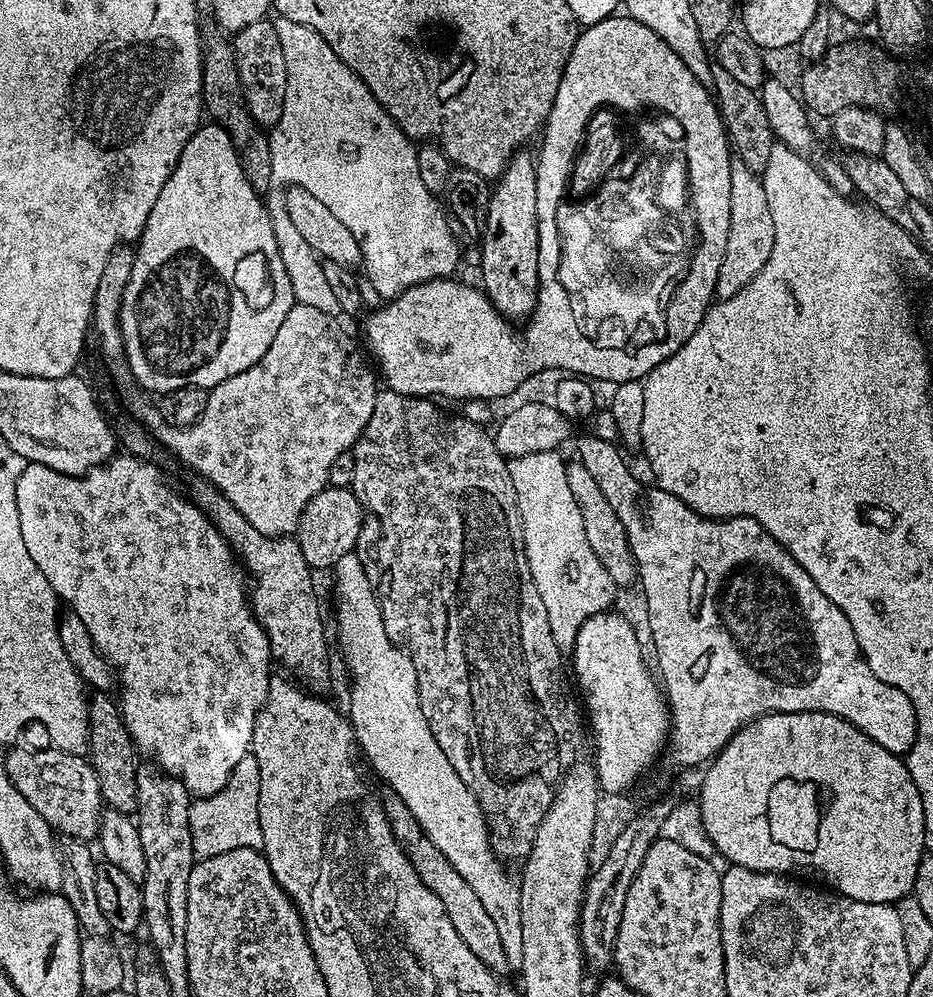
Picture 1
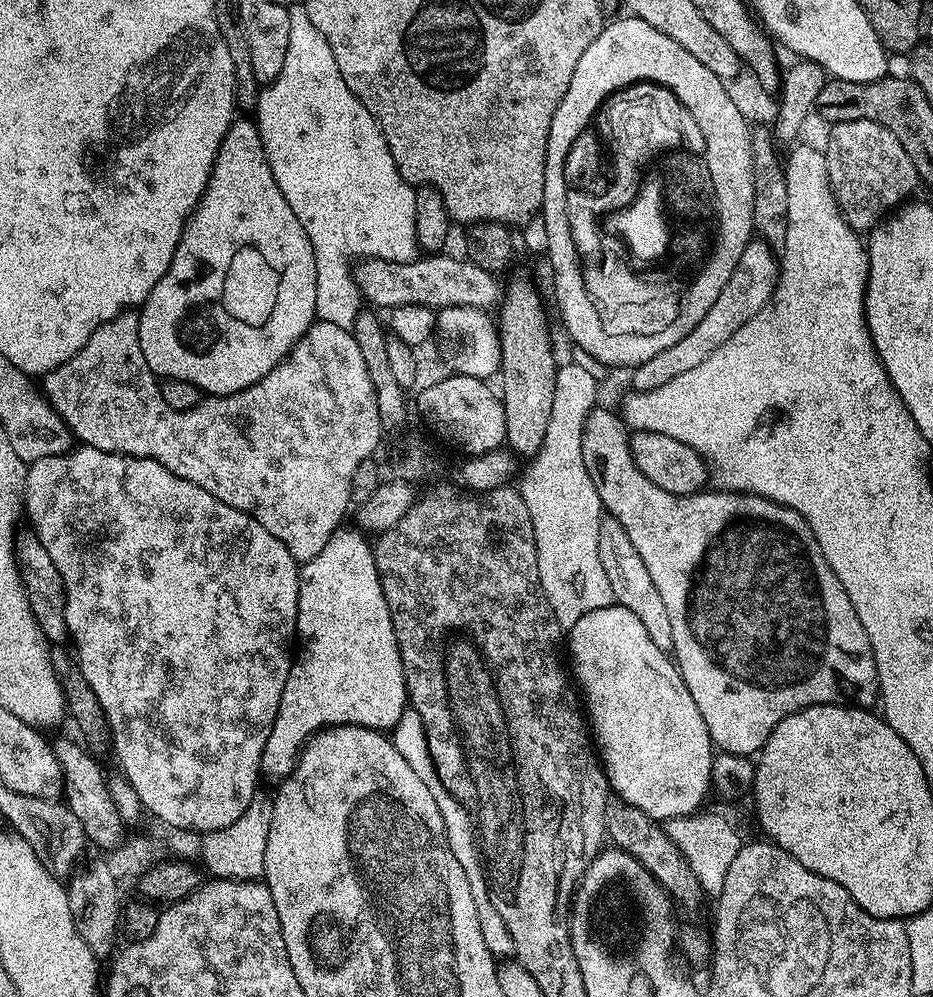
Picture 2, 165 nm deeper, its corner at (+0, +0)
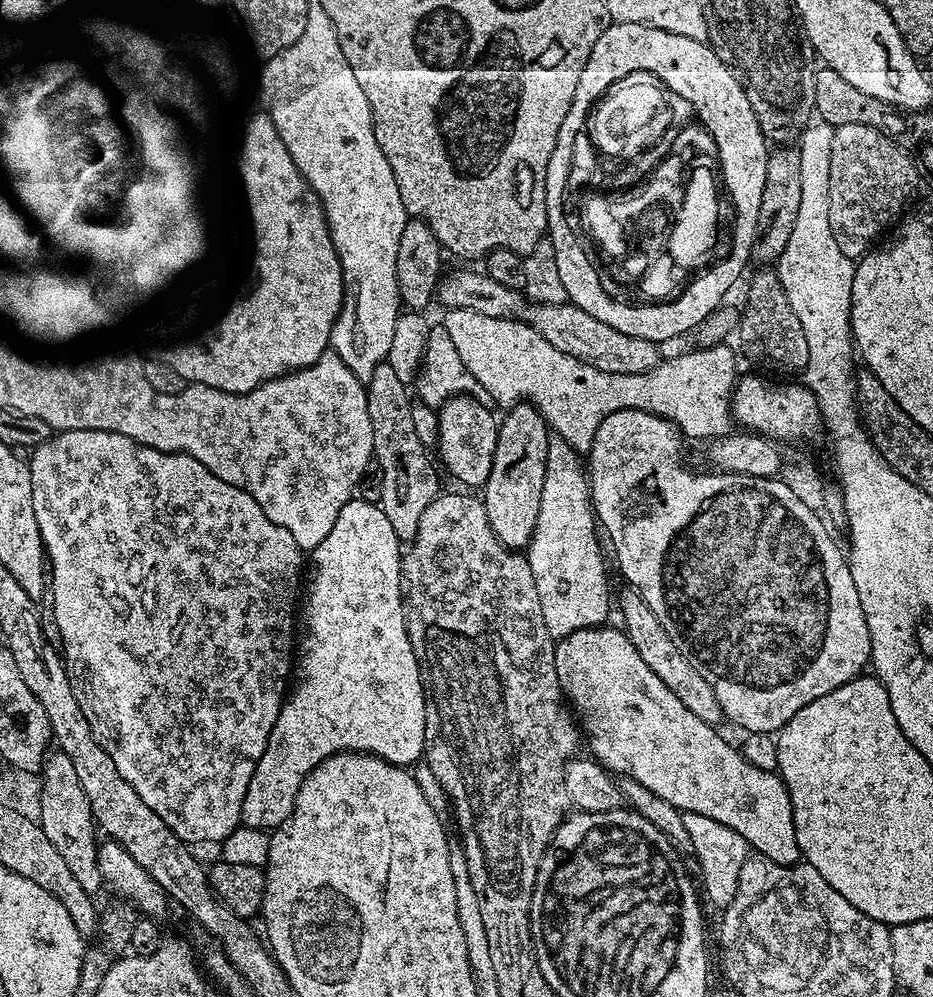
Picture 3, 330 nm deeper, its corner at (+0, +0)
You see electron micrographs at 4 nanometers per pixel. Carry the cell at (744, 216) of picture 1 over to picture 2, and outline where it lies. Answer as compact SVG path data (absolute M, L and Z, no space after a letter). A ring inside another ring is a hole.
M752 239L746 246L746 250L742 250L730 282L726 282L722 294L718 294L714 306L710 306L710 310L706 313L706 318L702 318L702 322L698 322L698 326L694 326L690 334L686 334L688 368L694 370L694 366L706 362L706 358L710 358L714 350L718 350L718 346L722 346L722 342L730 338L730 334L742 330L742 326L746 326L750 318L754 318L762 309L767 308L776 295L779 282L780 262L777 253L773 252L772 247L764 240Z

